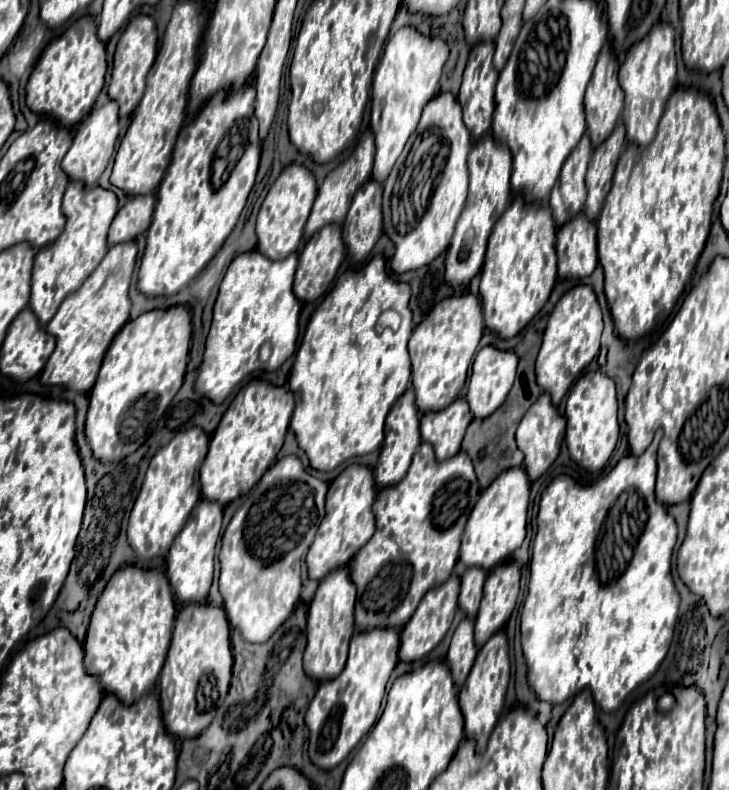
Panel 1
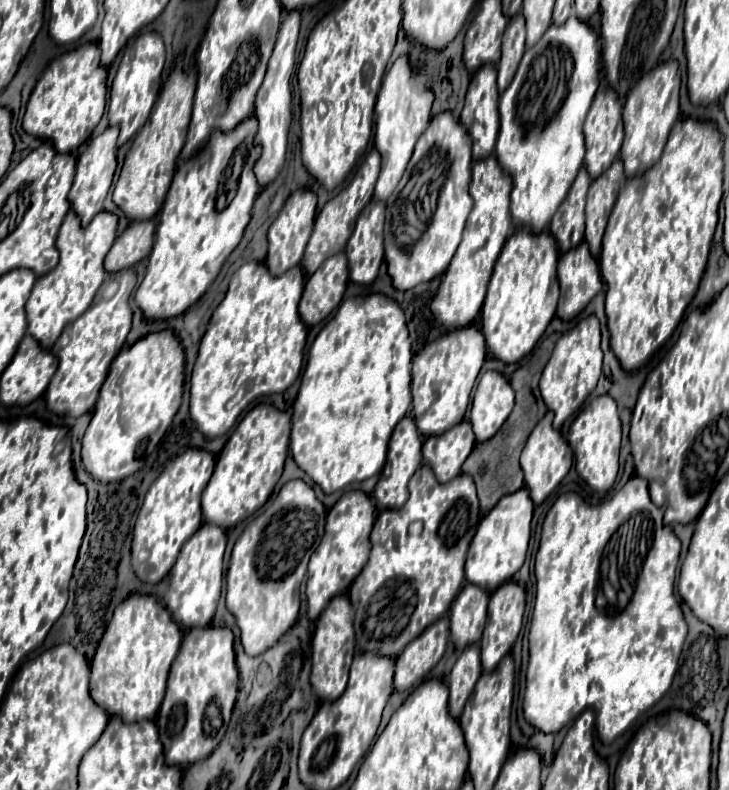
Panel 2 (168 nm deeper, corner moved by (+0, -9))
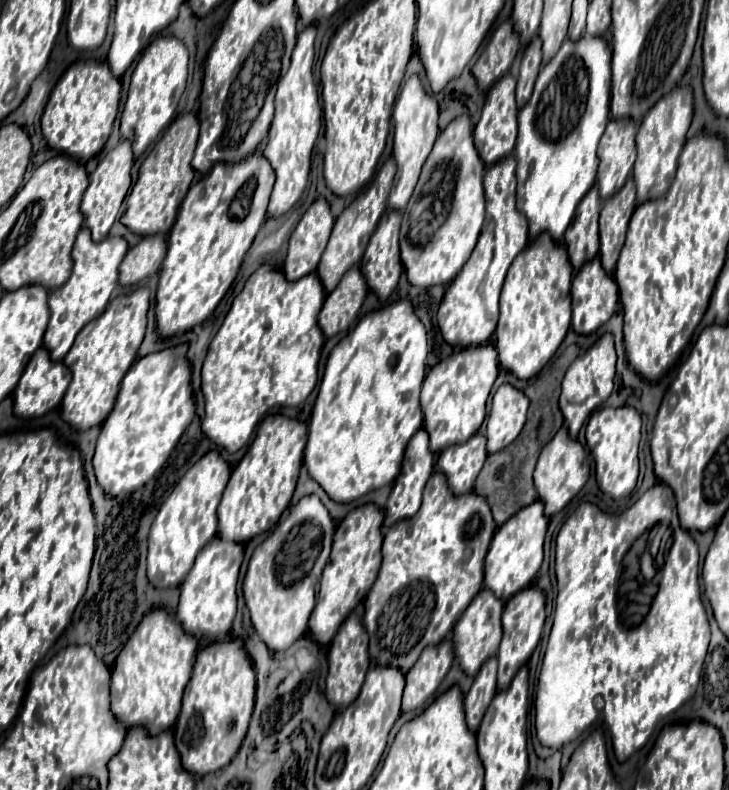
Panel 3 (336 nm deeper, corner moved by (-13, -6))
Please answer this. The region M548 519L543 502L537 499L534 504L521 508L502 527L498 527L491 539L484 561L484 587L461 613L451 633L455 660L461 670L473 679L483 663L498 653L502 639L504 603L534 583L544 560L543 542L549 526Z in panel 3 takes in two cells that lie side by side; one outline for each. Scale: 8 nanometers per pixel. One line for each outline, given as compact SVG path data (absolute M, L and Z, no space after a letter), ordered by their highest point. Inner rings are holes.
M537 499L534 504L521 508L502 527L496 529L484 561L484 587L495 593L495 597L503 603L533 585L544 560L543 542L549 526L548 519L543 502Z
M483 587L469 603L467 609L461 613L452 628L451 639L454 648L454 657L461 670L475 678L488 658L496 656L502 639L502 612L504 603L495 597L495 593Z

